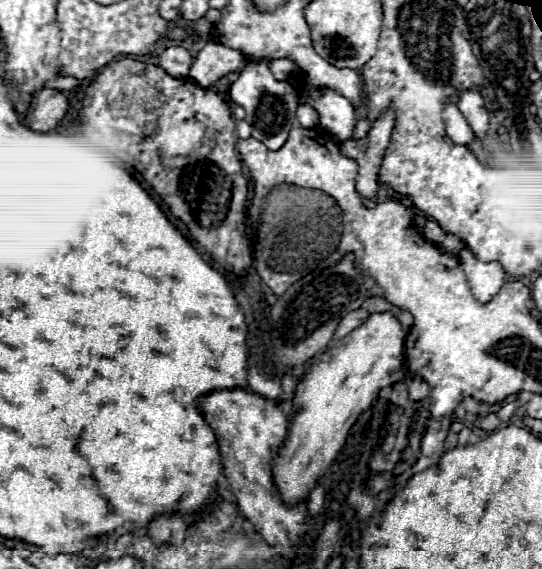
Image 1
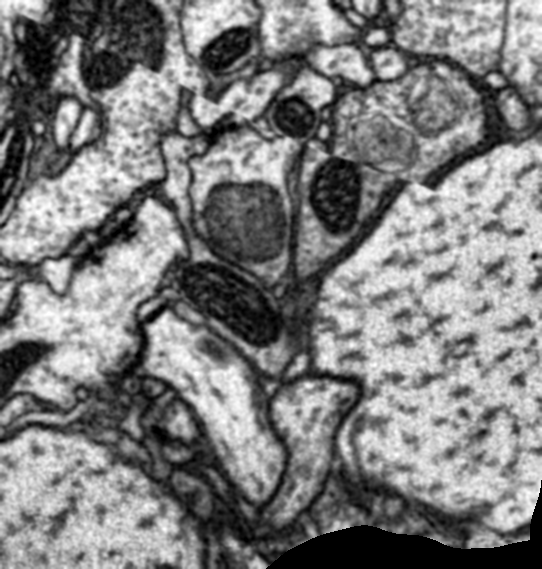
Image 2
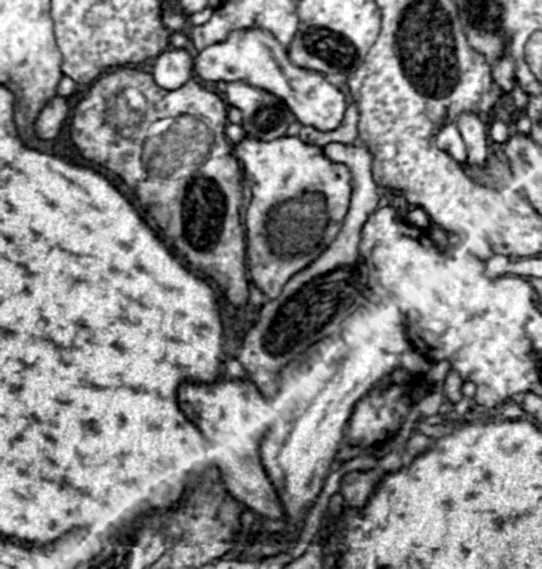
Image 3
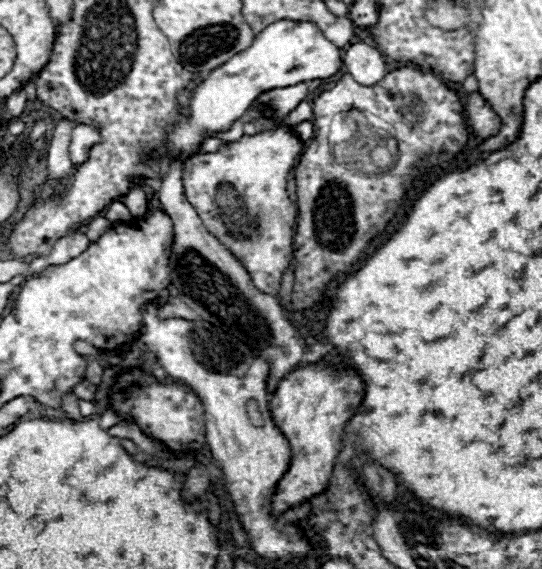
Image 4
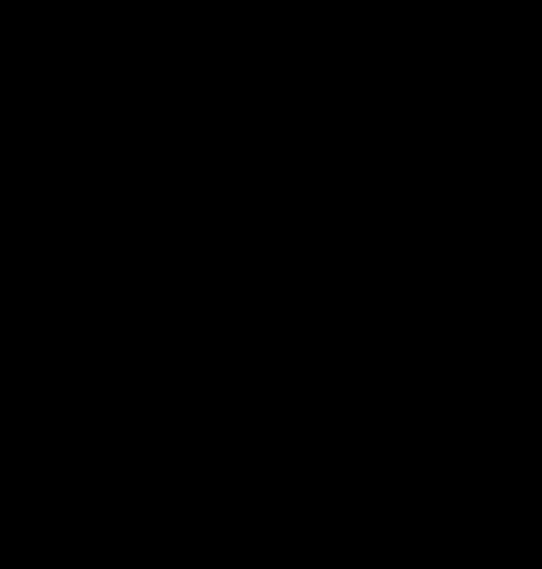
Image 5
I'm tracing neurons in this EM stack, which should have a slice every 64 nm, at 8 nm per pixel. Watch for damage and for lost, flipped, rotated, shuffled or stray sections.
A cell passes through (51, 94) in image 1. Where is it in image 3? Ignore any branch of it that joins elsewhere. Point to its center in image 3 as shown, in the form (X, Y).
(47, 127)

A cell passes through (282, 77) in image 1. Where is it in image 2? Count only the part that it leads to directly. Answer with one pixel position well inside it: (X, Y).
(213, 11)

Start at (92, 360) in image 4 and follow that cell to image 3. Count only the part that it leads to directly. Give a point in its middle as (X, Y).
(453, 384)

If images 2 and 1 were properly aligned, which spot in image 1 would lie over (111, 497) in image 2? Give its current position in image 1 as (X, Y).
(439, 499)

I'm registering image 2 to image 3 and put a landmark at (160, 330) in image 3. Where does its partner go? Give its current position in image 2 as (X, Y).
(381, 318)

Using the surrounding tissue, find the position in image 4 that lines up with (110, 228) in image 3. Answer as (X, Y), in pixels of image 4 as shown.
(426, 224)

